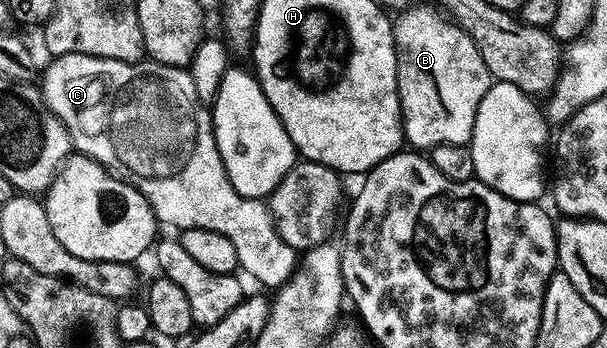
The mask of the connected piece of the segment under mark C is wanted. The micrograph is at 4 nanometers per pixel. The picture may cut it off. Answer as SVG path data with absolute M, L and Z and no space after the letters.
M59 54L52 59L53 62L45 70L45 79L39 82L39 89L45 96L45 103L55 112L55 116L69 131L69 140L72 149L76 153L84 154L86 158L93 158L100 162L114 178L120 178L122 182L129 183L136 188L140 194L149 202L153 209L153 215L157 217L158 223L169 226L177 226L178 231L190 230L191 228L207 228L211 232L223 232L231 244L235 244L237 253L237 265L243 271L246 270L257 282L262 282L265 286L280 288L292 278L294 271L299 266L298 251L292 250L284 240L281 239L277 231L277 225L273 222L273 213L269 211L268 205L260 198L241 198L239 192L231 184L227 172L223 168L223 160L219 156L219 148L215 144L213 135L213 119L211 110L206 103L199 100L199 92L195 92L195 84L191 80L188 69L180 66L164 66L152 60L142 60L139 62L124 62L123 60L107 60L106 58L96 58L86 54Z

